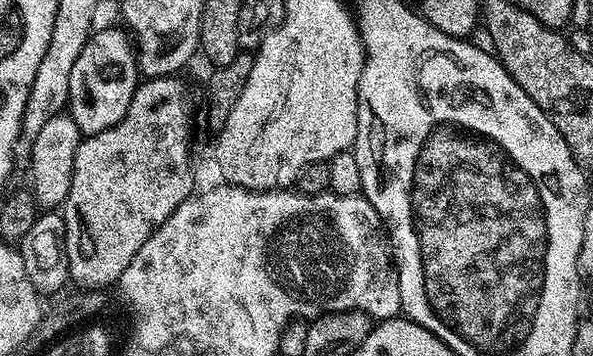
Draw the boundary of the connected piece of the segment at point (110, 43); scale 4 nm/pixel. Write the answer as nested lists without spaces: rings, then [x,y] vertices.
[[[119,28],[92,31],[85,50],[81,50],[81,58],[77,58],[73,65],[73,74],[69,74],[69,115],[75,120],[80,133],[100,132],[121,122],[140,83],[136,49],[128,33]]]

